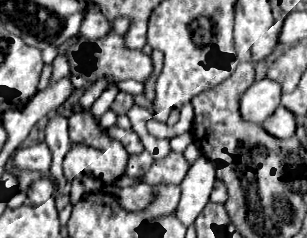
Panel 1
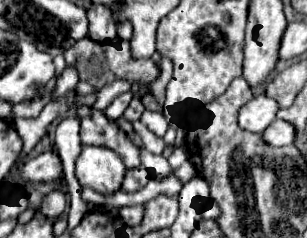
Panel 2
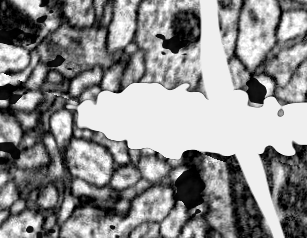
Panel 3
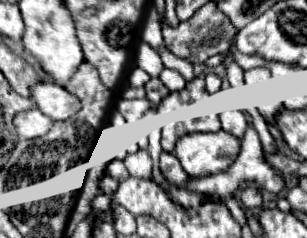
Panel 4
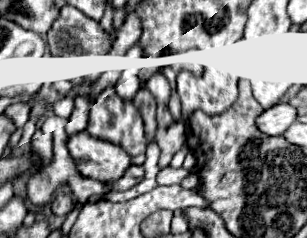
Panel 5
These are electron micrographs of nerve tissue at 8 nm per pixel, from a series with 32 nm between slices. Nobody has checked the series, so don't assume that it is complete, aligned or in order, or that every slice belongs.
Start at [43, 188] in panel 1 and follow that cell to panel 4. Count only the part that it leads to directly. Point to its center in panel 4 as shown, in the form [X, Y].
[251, 199]

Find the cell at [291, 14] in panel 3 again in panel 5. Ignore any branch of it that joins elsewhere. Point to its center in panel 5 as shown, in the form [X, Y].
[304, 6]

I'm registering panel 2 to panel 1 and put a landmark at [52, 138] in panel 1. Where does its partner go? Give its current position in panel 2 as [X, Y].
[64, 144]

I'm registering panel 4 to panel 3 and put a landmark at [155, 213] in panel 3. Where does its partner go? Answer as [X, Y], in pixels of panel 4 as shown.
[139, 209]

